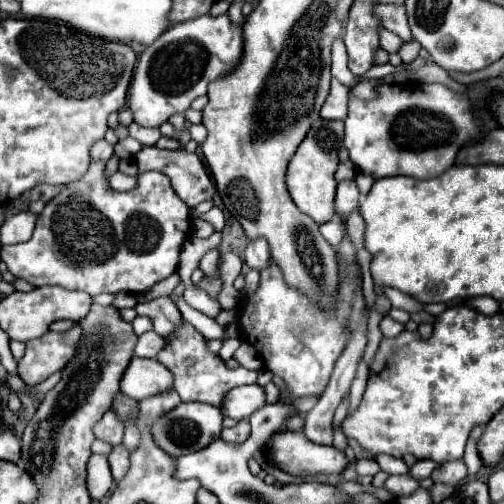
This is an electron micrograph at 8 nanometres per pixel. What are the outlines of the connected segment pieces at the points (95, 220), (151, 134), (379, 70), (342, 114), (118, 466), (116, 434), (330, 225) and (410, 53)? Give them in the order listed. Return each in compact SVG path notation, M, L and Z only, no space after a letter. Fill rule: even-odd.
M92 159L88 165L88 171L82 175L82 179L68 183L56 197L52 197L44 211L38 215L36 227L34 227L34 235L30 241L26 243L16 243L12 247L2 247L2 261L8 265L8 271L20 279L26 279L28 283L40 287L40 285L60 285L64 289L74 289L74 291L86 291L90 295L98 295L98 293L118 293L118 291L126 291L126 293L146 293L148 289L152 289L152 285L168 279L172 273L176 273L178 269L178 259L180 259L180 251L184 245L184 237L190 235L190 207L178 197L174 195L172 187L170 187L170 179L164 173L158 171L148 171L138 175L138 185L136 189L129 193L119 193L112 191L108 185L108 177L104 175L104 161L96 161Z
M132 123L128 129L130 129L130 137L138 139L144 145L154 145L160 139L160 129L146 129L146 127L138 127L136 123Z
M386 63L386 65L374 65L368 73L364 73L362 75L362 79L382 79L382 77L386 77L386 75L392 75L396 69L390 65L390 63Z
M332 79L332 89L330 89L330 95L328 95L320 115L324 119L346 119L348 93L350 93L350 89L346 85L342 85L338 79Z
M116 445L114 451L108 455L108 463L110 463L110 469L112 469L112 477L114 481L122 481L122 477L126 475L126 471L130 469L130 453L126 451L126 447L122 445Z
M106 411L104 417L96 423L94 435L96 435L96 439L102 439L106 443L122 443L124 425L116 419L116 415L112 411Z
M332 219L332 221L324 223L324 225L320 225L320 233L324 235L324 239L326 239L332 247L338 247L338 243L340 243L342 237L344 237L344 231L346 231L346 225L344 225L342 221L338 221L338 219Z
M410 41L410 43L402 45L402 51L398 55L402 57L404 65L408 65L408 63L412 63L418 57L418 51L420 51L420 43L418 41Z

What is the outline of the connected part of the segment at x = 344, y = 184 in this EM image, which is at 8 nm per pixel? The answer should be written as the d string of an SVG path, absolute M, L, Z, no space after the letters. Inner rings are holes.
M340 181L338 189L336 189L336 199L334 199L334 207L336 207L336 215L346 221L348 215L352 211L358 209L358 187L354 181Z

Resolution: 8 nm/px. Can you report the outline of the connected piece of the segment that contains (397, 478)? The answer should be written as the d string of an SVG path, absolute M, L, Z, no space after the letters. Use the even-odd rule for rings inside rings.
M390 475L390 477L386 479L386 483L384 483L384 489L388 489L394 499L400 499L400 497L404 497L404 495L410 495L410 493L414 493L418 487L420 487L418 481L412 479L410 475Z

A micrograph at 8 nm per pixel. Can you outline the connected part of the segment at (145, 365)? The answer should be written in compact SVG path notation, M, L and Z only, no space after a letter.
M132 357L120 379L120 391L136 401L142 401L146 395L166 391L166 387L172 387L170 371L156 359Z

